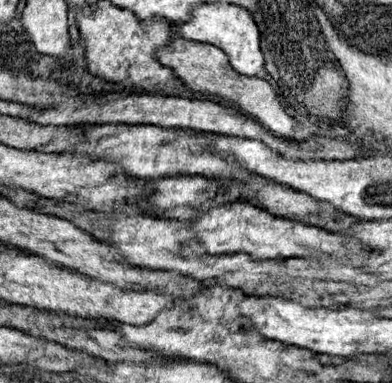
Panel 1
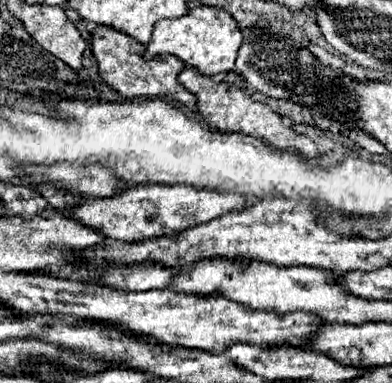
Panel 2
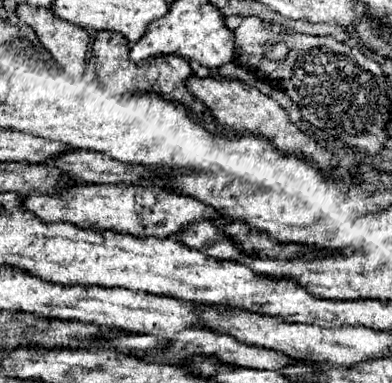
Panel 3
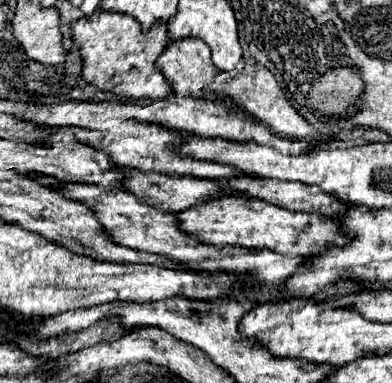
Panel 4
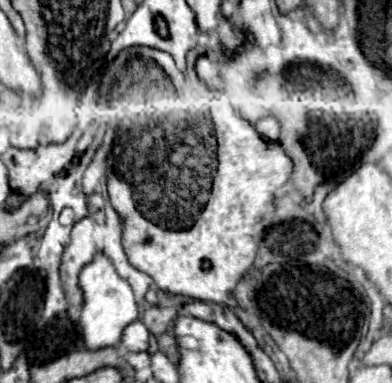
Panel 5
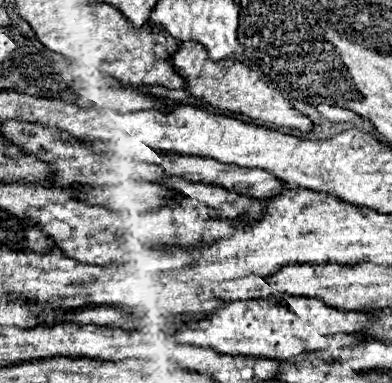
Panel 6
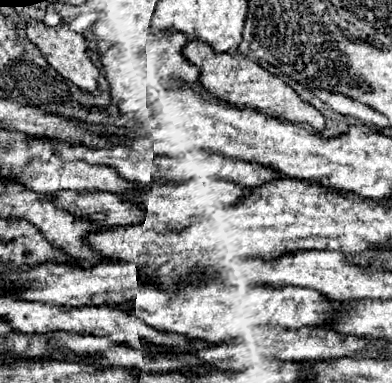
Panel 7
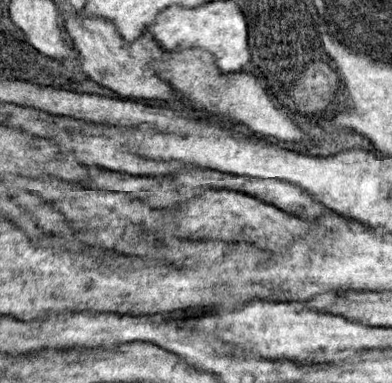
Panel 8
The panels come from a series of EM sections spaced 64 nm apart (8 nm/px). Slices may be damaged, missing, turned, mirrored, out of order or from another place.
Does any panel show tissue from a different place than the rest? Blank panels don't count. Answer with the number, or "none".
5

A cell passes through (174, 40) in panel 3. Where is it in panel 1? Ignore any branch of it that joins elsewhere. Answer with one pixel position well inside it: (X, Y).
(229, 27)

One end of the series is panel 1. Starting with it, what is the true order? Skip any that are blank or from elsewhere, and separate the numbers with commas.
1, 4, 8, 6, 7, 2, 3

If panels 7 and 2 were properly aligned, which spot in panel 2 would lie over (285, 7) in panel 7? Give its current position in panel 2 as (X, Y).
(278, 34)

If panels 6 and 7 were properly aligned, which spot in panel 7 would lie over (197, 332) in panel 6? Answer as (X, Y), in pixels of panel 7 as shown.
(192, 321)

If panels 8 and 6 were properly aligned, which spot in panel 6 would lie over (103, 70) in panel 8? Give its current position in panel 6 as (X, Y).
(105, 55)

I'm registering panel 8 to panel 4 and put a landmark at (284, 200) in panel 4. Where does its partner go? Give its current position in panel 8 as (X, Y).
(281, 200)

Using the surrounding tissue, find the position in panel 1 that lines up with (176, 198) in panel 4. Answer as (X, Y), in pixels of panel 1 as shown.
(175, 203)

